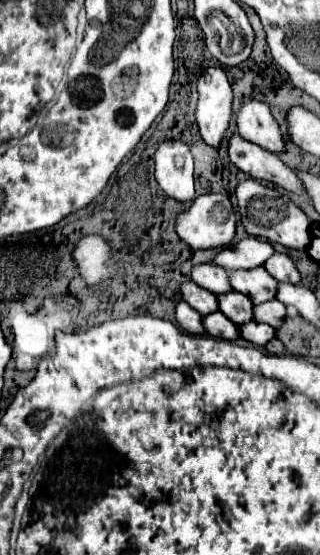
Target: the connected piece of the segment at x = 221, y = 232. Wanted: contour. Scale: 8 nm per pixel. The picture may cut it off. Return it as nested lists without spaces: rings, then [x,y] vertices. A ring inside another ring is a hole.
[[[224,194],[198,196],[192,202],[192,206],[178,216],[176,232],[194,250],[208,250],[208,248],[224,248],[224,246],[228,246],[236,236],[236,214],[234,214],[230,198],[224,196]]]

